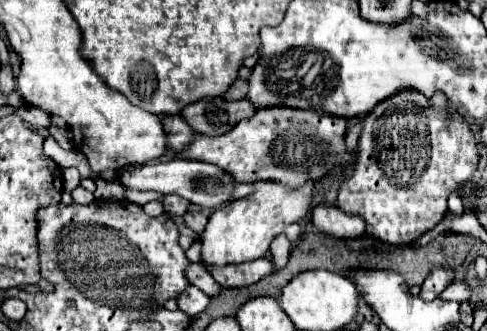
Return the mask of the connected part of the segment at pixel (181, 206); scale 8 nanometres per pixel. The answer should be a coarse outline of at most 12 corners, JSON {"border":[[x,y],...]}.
{"border":[[167,195],[163,207],[167,213],[183,215],[189,201],[179,195]]}

